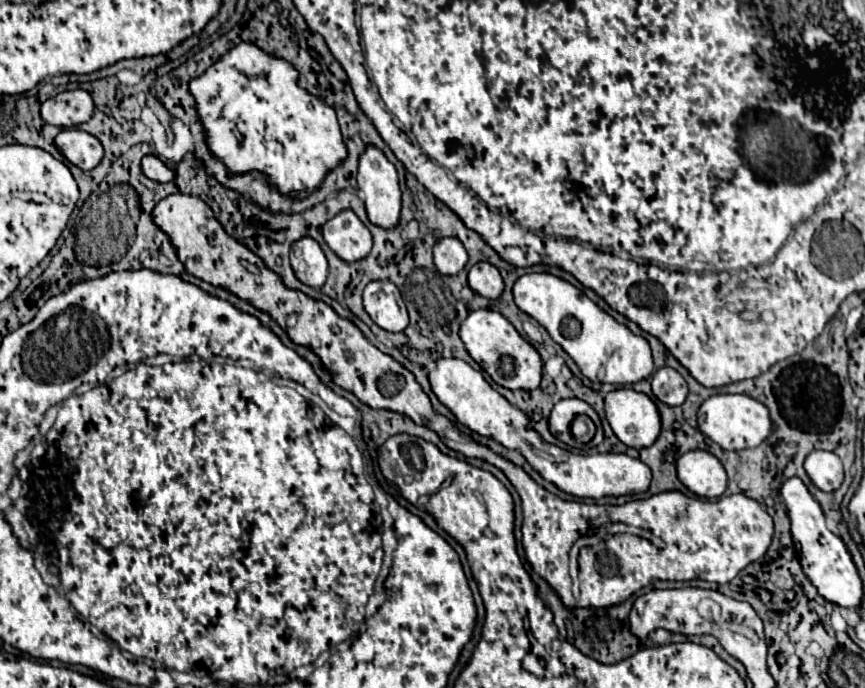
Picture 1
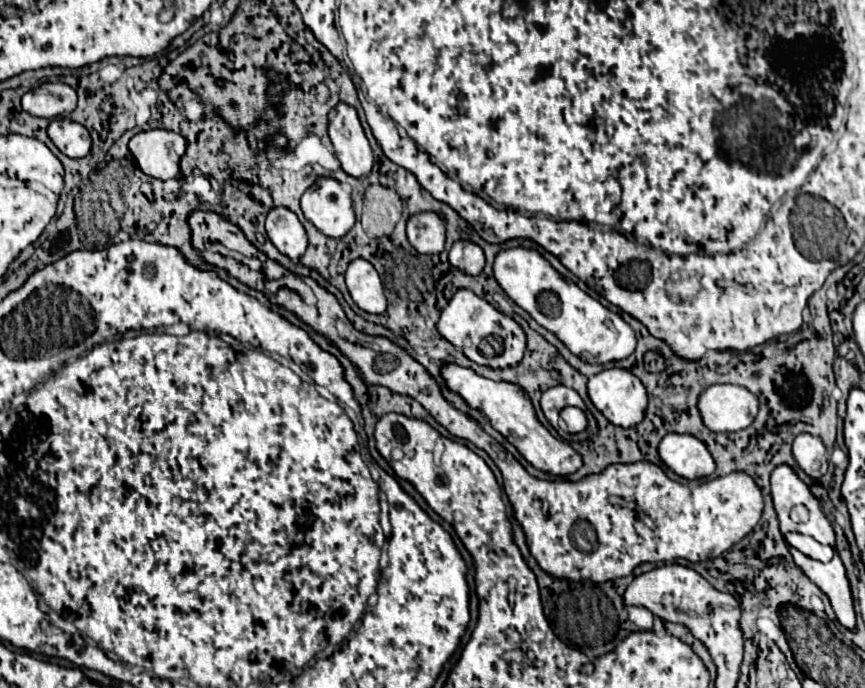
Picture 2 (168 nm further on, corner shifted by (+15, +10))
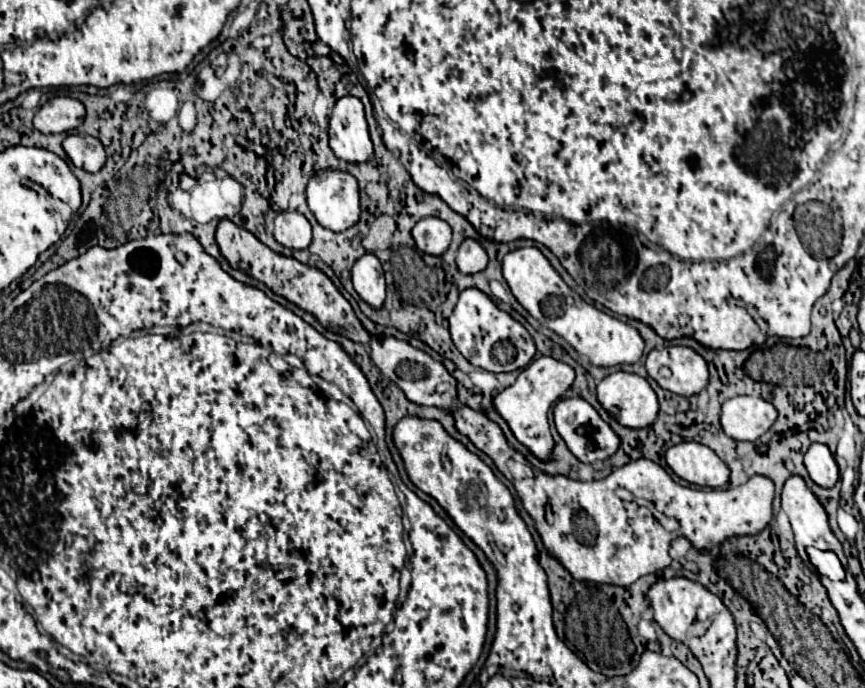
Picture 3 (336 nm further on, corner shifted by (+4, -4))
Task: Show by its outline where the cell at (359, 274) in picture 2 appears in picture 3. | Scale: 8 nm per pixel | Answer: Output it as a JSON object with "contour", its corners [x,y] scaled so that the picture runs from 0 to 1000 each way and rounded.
{"contour":[[[421,368],[407,388],[407,411],[414,429],[430,446],[442,446],[446,435],[444,394],[432,368]]]}

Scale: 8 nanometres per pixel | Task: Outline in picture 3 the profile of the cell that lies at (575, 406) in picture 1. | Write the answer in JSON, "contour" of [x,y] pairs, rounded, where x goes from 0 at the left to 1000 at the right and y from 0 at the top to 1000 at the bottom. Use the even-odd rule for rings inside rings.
{"contour":[[[673,577],[664,580],[647,580],[640,592],[640,618],[652,644],[657,647],[659,658],[673,673],[689,673],[708,664],[717,650],[717,635],[708,626],[708,621],[689,600],[689,594]],[[687,641],[689,653],[682,653],[680,644]]]}

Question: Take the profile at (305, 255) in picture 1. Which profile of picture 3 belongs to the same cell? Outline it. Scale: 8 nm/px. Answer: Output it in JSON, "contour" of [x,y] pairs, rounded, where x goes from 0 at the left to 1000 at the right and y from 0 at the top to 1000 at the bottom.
{"contour":[[[326,307],[317,318],[317,347],[333,362],[354,362],[361,350],[361,330],[345,307]]]}

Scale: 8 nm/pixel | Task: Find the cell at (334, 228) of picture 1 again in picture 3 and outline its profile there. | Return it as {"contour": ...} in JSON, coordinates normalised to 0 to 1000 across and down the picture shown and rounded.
{"contour":[[[375,246],[368,249],[358,257],[354,269],[354,283],[356,283],[356,301],[361,304],[363,315],[368,318],[370,327],[384,336],[398,336],[414,324],[416,318],[416,283],[414,283],[414,263],[409,254],[402,249],[393,246]]]}

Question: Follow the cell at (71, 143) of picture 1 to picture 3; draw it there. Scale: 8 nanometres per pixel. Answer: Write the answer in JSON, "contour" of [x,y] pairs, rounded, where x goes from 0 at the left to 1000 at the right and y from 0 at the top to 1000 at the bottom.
{"contour":[[[79,196],[74,202],[74,219],[81,228],[81,234],[104,251],[111,251],[120,243],[123,237],[123,222],[116,208],[116,202],[104,199],[104,196]]]}

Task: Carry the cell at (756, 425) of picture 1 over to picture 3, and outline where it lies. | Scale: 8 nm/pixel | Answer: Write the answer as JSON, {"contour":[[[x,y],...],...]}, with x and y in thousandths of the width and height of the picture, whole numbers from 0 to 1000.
{"contour":[[[855,574],[835,589],[835,624],[853,641],[874,641],[892,621],[897,606],[897,592],[881,577]]]}

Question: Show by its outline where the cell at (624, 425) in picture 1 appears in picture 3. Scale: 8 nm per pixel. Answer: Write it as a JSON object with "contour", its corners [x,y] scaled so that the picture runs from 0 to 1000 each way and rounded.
{"contour":[[[724,539],[698,548],[691,560],[691,583],[721,621],[742,624],[754,618],[761,603],[761,577],[751,557]]]}

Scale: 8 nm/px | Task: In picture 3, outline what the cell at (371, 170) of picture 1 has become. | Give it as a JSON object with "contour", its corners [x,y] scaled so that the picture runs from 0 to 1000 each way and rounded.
{"contour":[[[398,138],[388,147],[382,167],[379,196],[382,214],[391,231],[418,237],[432,225],[421,156],[414,141]]]}

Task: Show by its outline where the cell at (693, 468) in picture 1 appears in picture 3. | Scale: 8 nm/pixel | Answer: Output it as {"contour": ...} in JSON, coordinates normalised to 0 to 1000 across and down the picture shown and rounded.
{"contour":[[[788,641],[770,656],[772,679],[795,702],[809,708],[839,708],[844,682],[816,647],[805,641]]]}

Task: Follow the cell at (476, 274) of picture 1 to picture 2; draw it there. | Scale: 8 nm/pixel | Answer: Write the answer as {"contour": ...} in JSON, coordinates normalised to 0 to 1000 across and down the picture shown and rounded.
{"contour":[[[528,350],[521,359],[519,382],[526,391],[535,394],[538,400],[551,403],[561,388],[561,371],[558,371],[558,362],[554,356],[549,356],[545,350]]]}

